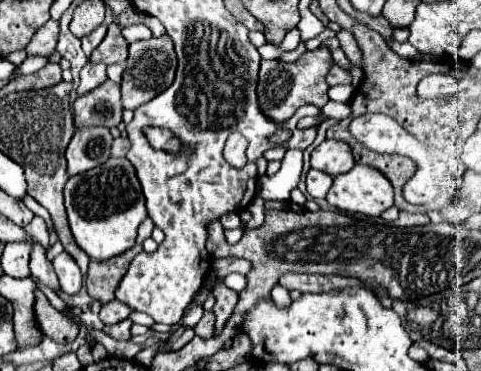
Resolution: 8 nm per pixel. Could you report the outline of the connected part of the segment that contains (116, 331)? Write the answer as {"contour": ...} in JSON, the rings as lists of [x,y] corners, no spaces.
{"contour":[[[125,319],[125,321],[115,323],[115,325],[105,325],[103,331],[107,335],[111,335],[113,339],[131,339],[131,321]]]}

